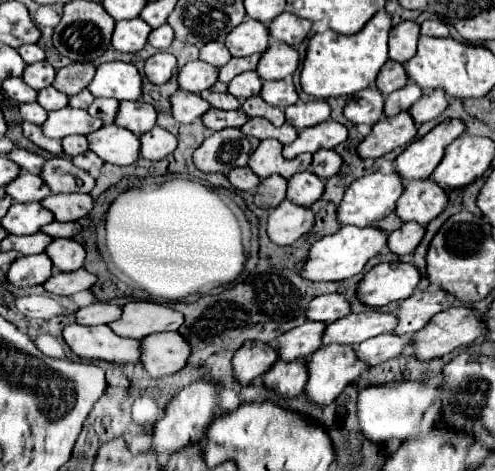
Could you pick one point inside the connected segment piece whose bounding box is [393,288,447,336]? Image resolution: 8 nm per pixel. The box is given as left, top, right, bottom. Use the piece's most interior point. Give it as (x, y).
(414, 312)

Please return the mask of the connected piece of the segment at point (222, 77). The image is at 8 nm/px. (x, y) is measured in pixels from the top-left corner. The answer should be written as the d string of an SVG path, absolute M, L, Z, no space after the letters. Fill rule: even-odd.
M259 54L247 56L247 58L231 58L225 66L219 68L219 82L231 82L237 74L245 72L245 70L255 70L259 62Z

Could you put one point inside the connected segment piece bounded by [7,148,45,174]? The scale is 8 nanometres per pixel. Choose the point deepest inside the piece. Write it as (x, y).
(31, 163)

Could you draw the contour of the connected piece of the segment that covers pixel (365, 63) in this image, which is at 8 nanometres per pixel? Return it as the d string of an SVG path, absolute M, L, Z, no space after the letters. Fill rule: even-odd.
M381 10L353 36L343 36L331 30L315 34L307 44L307 54L301 66L301 78L299 78L301 90L315 98L333 98L333 96L355 94L367 86L373 86L381 66L389 60L387 56L389 30L391 30L391 16L385 10Z

